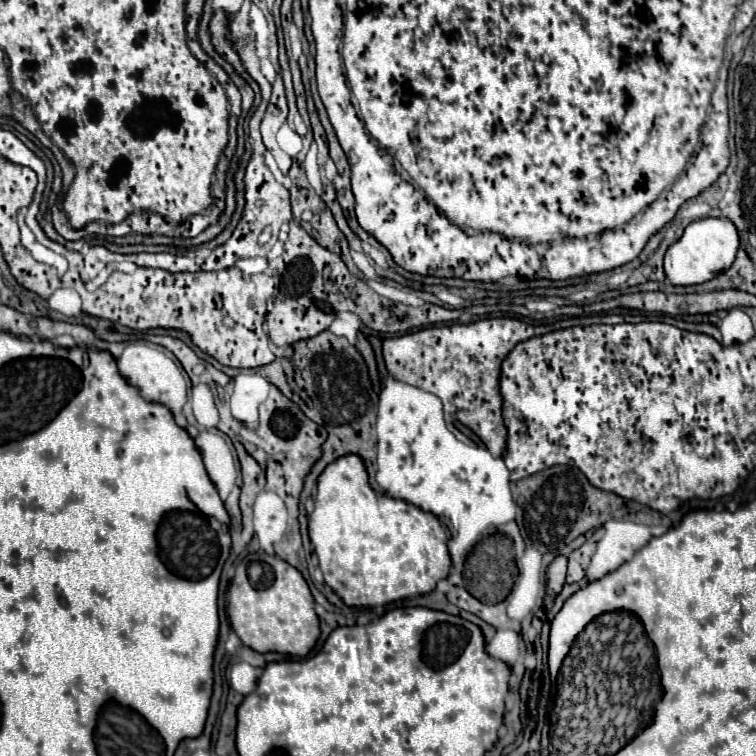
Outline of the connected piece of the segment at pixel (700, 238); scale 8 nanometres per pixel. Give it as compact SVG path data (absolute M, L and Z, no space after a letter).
M725 217L697 219L685 227L683 237L667 249L665 273L673 285L697 285L713 279L717 273L729 269L739 249L739 233Z

